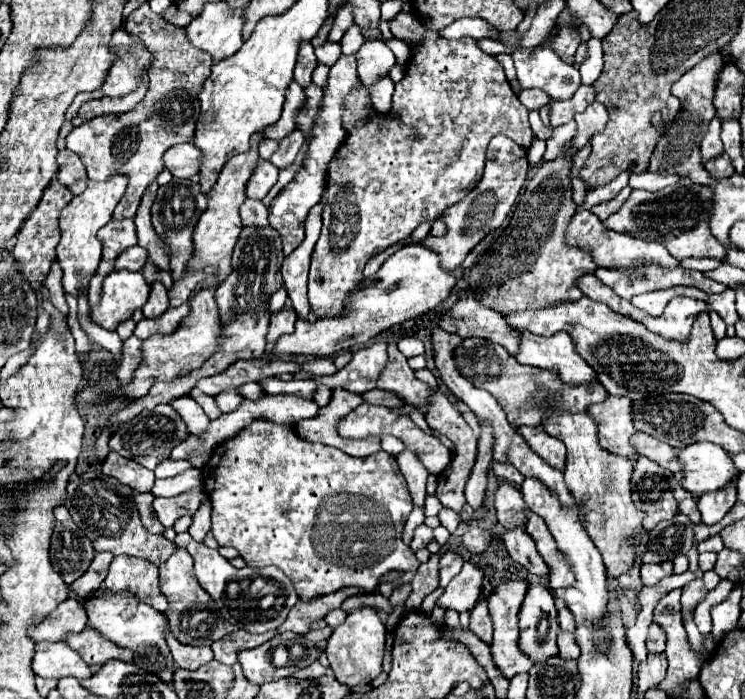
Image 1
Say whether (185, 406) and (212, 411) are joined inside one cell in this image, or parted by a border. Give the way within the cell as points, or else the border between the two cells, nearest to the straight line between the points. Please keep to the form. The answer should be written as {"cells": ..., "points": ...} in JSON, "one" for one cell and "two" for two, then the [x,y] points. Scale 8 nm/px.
{"cells":"two","points":[[189,394],[203,408],[205,415],[207,415],[210,421]]}

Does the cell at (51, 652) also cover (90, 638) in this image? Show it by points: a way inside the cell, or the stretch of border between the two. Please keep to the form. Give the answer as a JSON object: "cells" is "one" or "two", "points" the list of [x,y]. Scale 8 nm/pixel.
{"cells":"two","points":[[65,640],[67,645],[77,651],[83,658],[83,661],[94,669]]}

